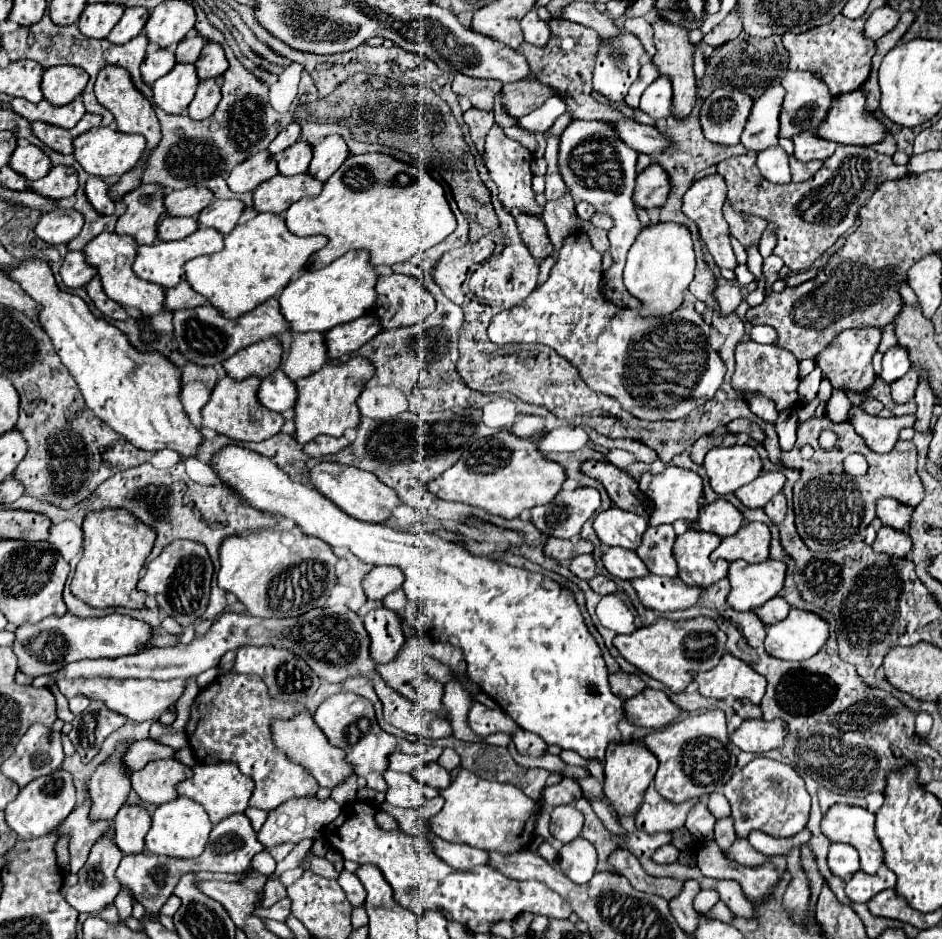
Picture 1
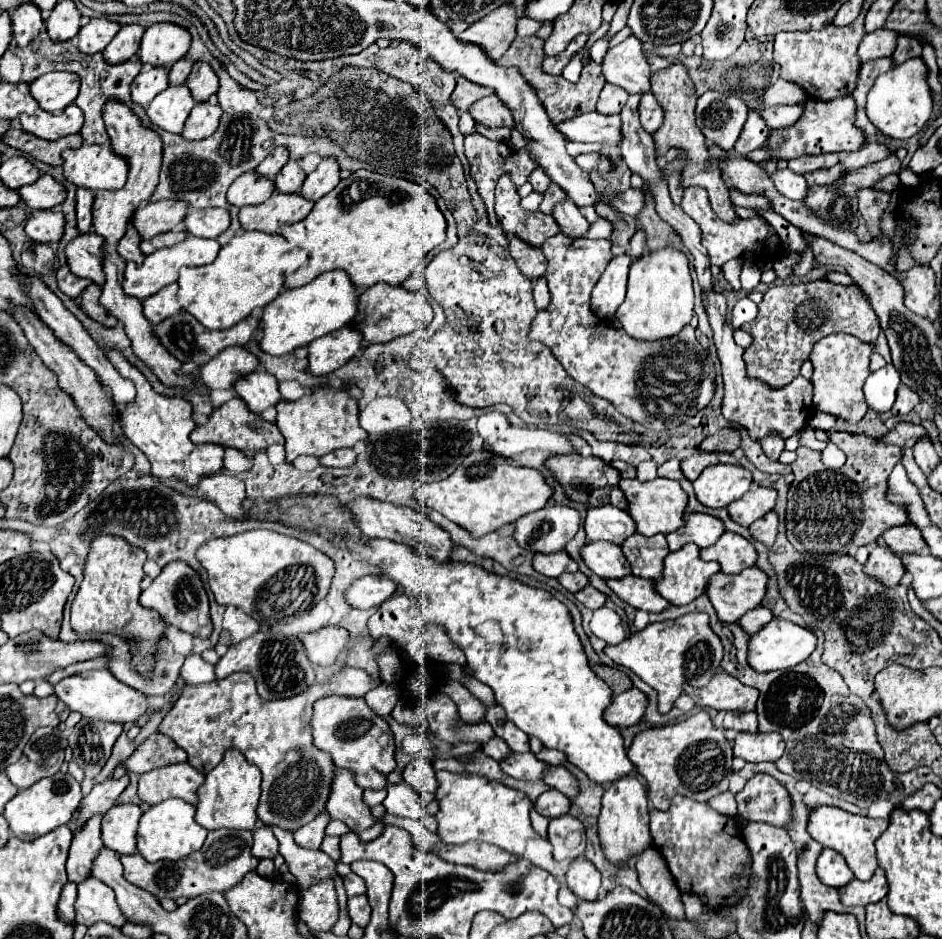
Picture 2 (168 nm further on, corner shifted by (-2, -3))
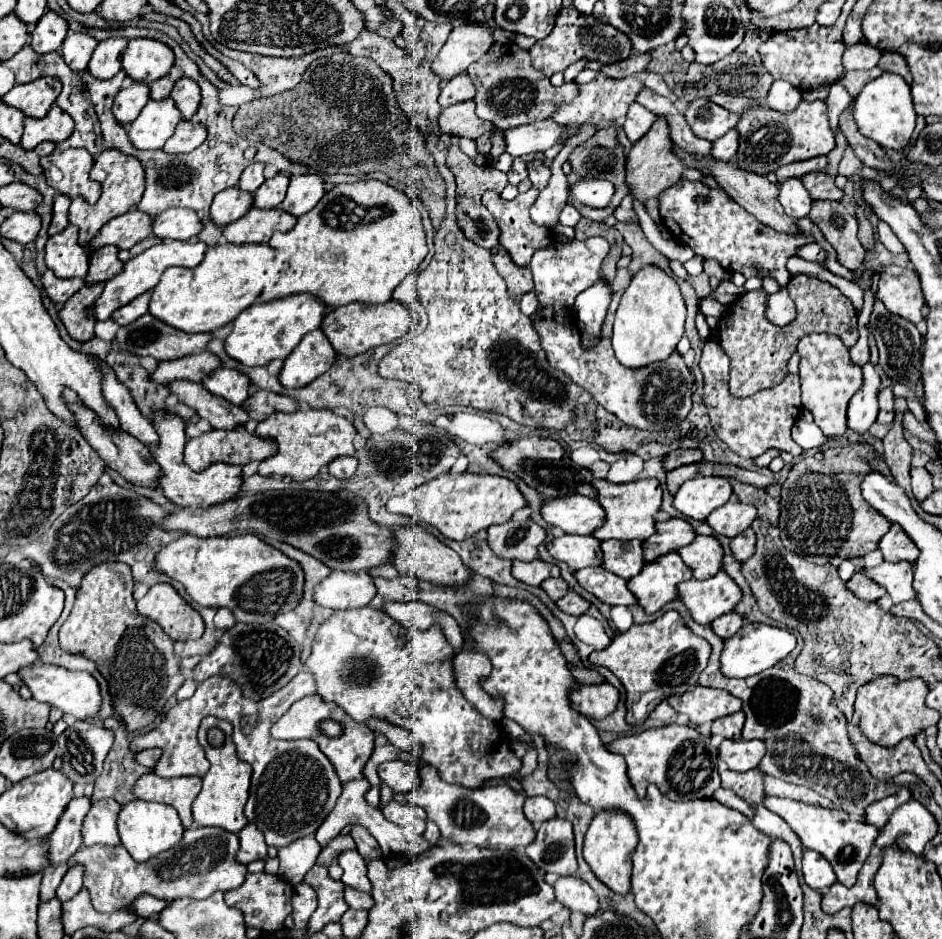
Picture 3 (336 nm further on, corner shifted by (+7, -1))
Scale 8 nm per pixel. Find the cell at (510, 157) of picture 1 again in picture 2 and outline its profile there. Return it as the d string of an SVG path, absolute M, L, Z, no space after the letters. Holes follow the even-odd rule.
M510 174L500 176L496 184L496 216L506 234L516 234L534 246L542 246L548 236L556 236L560 226L548 214L526 212L520 206L518 186L512 182Z

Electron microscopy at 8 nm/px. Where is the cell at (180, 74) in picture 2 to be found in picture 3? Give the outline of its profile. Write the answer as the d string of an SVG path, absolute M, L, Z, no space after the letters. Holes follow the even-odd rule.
M159 78L159 82L153 82L149 86L149 98L151 100L163 100L171 94L171 88L173 88L173 82L169 78Z

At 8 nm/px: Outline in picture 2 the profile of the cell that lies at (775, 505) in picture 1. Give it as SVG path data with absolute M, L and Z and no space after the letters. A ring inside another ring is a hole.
M770 510L766 516L756 520L754 524L750 524L750 532L752 532L754 540L760 540L766 546L772 546L776 540L776 534L778 534L778 514L774 510Z

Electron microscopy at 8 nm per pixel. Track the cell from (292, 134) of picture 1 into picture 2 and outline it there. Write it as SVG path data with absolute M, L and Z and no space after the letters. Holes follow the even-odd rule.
M278 146L278 148L274 148L274 152L270 152L266 156L266 160L256 168L256 172L262 176L268 176L268 178L274 178L280 172L280 168L286 164L286 160L288 160L288 148Z

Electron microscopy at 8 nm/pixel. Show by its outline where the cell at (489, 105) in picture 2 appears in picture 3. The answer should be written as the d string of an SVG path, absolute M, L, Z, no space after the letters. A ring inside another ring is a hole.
M459 102L449 108L445 108L439 114L439 132L449 134L449 136L459 136L459 138L479 138L483 130L491 130L489 122L483 122L481 118L475 116L475 102Z

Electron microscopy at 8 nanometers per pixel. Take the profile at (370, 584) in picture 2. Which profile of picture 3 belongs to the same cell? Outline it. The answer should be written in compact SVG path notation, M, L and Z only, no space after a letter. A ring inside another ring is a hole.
M331 572L313 588L313 600L331 610L363 608L375 596L373 580L367 572Z

